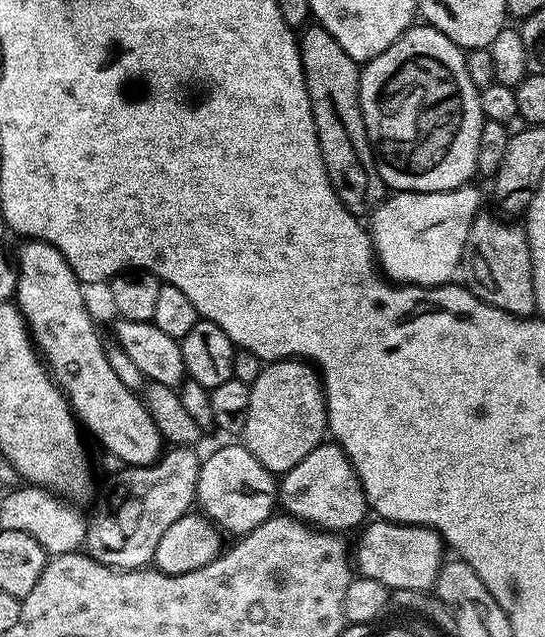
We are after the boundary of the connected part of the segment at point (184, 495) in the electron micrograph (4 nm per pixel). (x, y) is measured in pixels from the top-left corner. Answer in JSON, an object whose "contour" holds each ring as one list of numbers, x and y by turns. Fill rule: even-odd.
{"contour":[[169,446,161,454,155,463,145,467,125,466,124,471,116,475,116,480,112,483,112,488,108,491,108,496,104,499,104,507,100,507,93,513,92,519,87,520,88,534,84,536,84,547,87,554,96,559,102,565,119,569,122,571,135,571,137,567,147,567,153,562,154,551,158,546,158,541,162,538,162,533,174,521,178,521,182,516,193,510,196,503,196,486,198,485,198,473,202,462,201,452,196,452,195,446,177,447]]}

